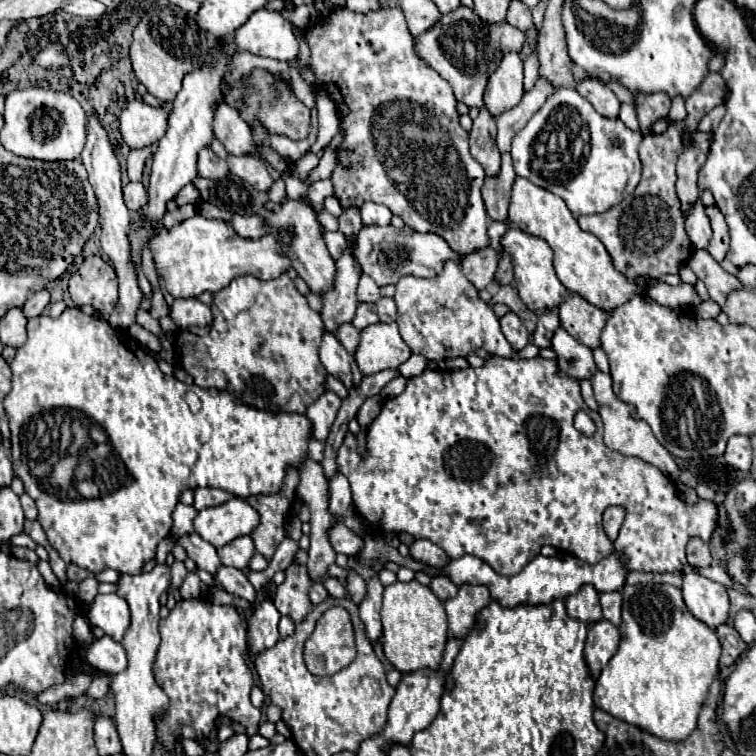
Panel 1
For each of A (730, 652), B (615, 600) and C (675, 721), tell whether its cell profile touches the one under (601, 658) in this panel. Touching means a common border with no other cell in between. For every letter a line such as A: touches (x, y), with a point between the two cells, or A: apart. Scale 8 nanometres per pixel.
A: apart
B: touches (610, 622)
C: touches (613, 655)

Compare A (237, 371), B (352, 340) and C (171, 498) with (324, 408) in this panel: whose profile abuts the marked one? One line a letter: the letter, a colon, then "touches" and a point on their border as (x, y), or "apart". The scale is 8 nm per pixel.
A: touches (314, 399)
B: apart
C: touches (310, 423)

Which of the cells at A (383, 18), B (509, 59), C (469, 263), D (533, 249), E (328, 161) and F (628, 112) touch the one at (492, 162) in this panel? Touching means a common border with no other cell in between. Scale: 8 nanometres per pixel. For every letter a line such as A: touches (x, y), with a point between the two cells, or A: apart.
A: touches (473, 156)
B: touches (489, 112)
C: apart
D: apart
E: apart
F: apart

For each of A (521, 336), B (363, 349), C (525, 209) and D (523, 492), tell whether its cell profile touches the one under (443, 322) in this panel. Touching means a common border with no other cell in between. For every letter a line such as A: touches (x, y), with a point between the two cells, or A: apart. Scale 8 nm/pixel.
A: touches (505, 336)
B: touches (403, 338)
C: apart
D: touches (501, 356)

